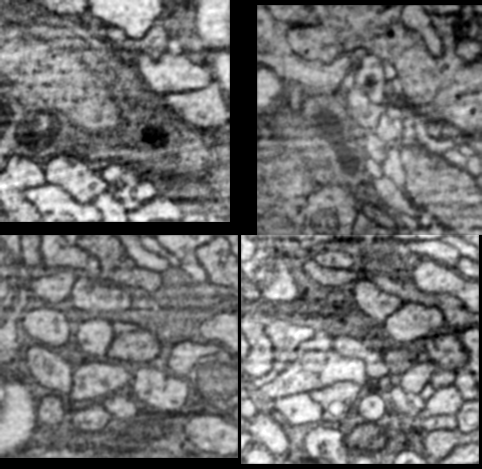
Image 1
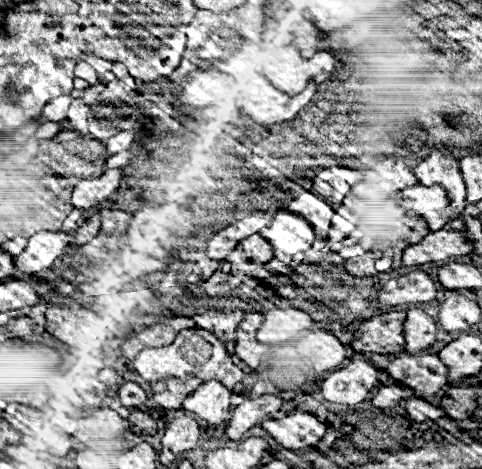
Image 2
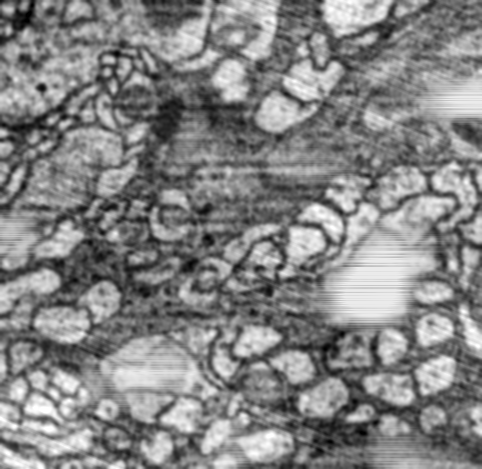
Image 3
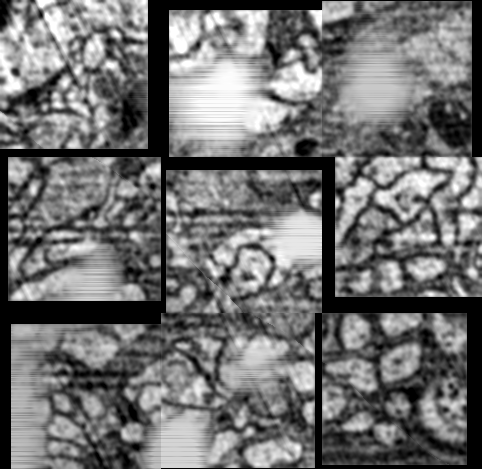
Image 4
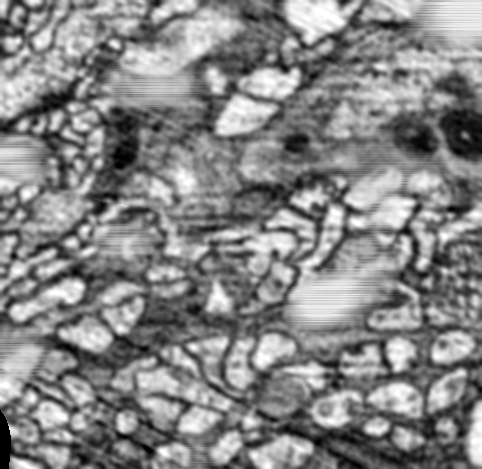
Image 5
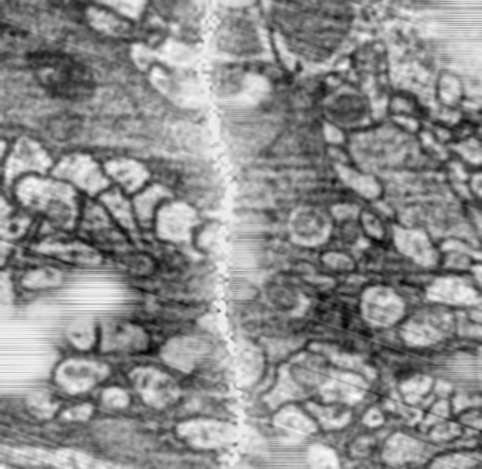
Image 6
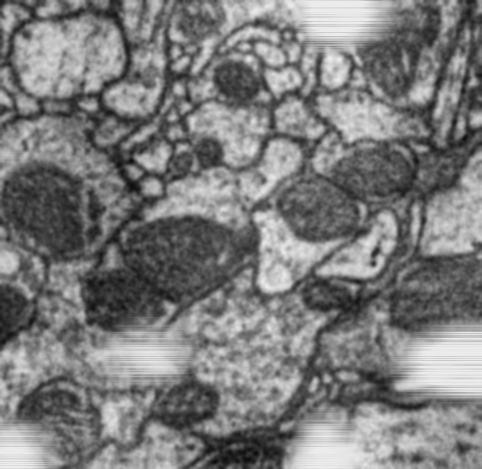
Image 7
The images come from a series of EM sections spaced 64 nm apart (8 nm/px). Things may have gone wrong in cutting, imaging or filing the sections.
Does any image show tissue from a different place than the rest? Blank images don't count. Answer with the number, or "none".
7

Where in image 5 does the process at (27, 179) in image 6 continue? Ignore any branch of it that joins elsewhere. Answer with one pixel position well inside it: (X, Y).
(389, 219)

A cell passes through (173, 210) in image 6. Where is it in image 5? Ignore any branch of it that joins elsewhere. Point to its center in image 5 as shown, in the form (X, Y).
(271, 248)

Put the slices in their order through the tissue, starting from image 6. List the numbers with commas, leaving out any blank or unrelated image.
6, 2, 3, 4, 1, 5

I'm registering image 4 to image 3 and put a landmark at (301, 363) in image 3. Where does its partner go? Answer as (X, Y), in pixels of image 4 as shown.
(310, 372)

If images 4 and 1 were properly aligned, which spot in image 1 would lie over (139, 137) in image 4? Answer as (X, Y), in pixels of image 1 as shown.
(329, 159)

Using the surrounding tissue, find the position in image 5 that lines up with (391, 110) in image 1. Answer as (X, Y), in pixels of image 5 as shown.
(85, 99)

